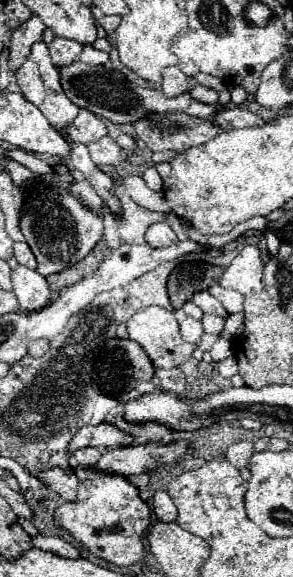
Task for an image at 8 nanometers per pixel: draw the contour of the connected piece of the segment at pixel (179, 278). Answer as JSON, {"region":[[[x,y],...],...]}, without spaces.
{"region":[[[180,262],[168,278],[168,294],[174,308],[180,308],[198,290],[206,290],[222,278],[224,268],[208,262]]]}

